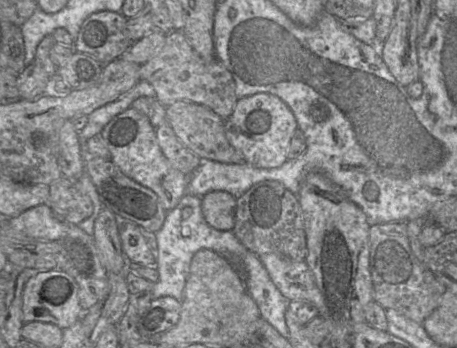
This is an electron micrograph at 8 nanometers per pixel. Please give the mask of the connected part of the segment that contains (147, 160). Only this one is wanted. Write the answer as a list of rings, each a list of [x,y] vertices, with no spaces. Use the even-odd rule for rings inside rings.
[[[129,108],[115,116],[103,129],[101,136],[110,152],[110,160],[121,172],[156,193],[166,211],[175,209],[185,196],[190,174],[172,168],[157,141],[155,127],[147,115]]]

